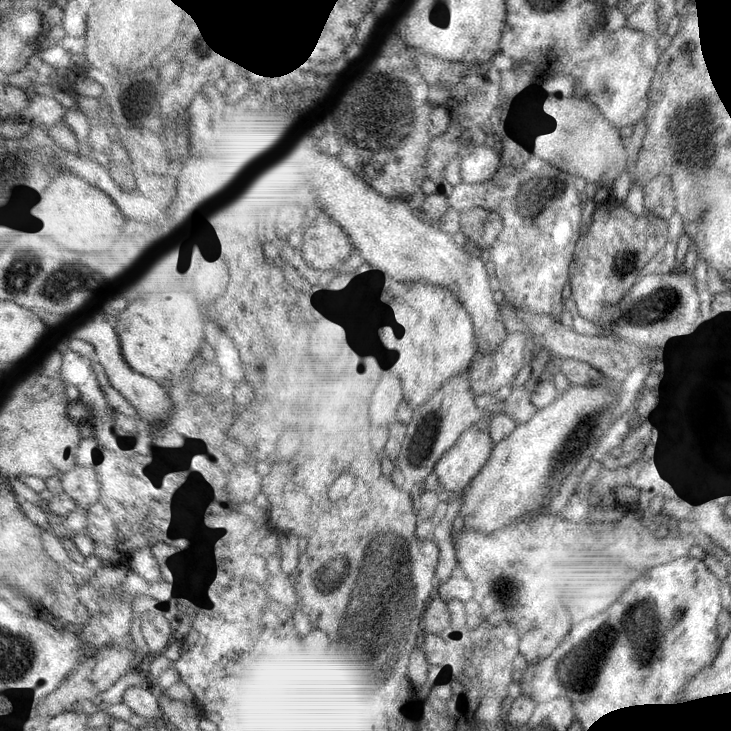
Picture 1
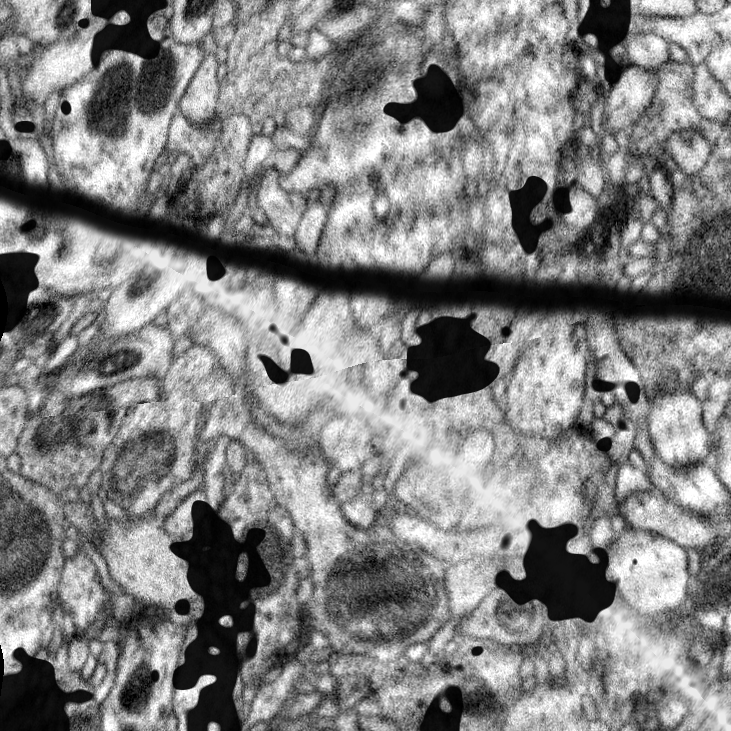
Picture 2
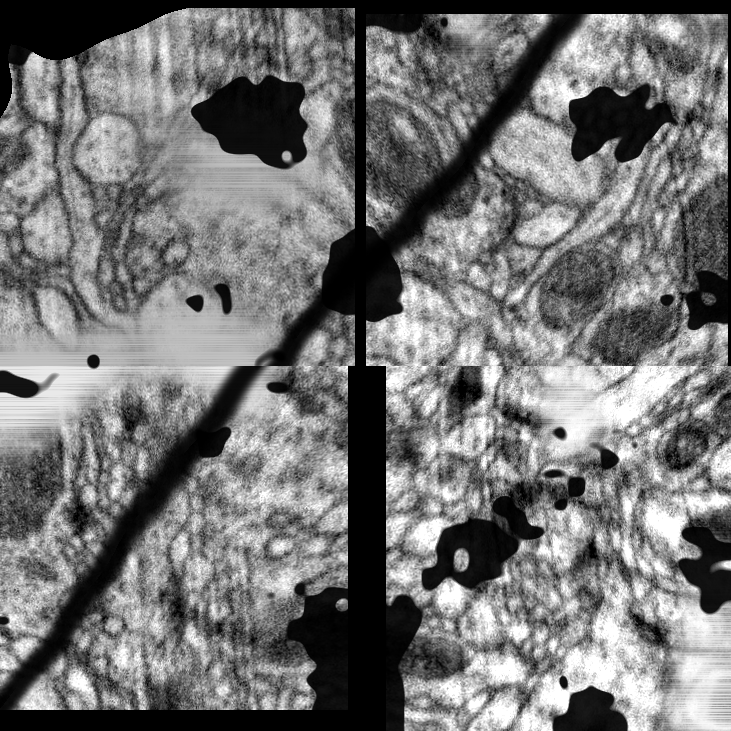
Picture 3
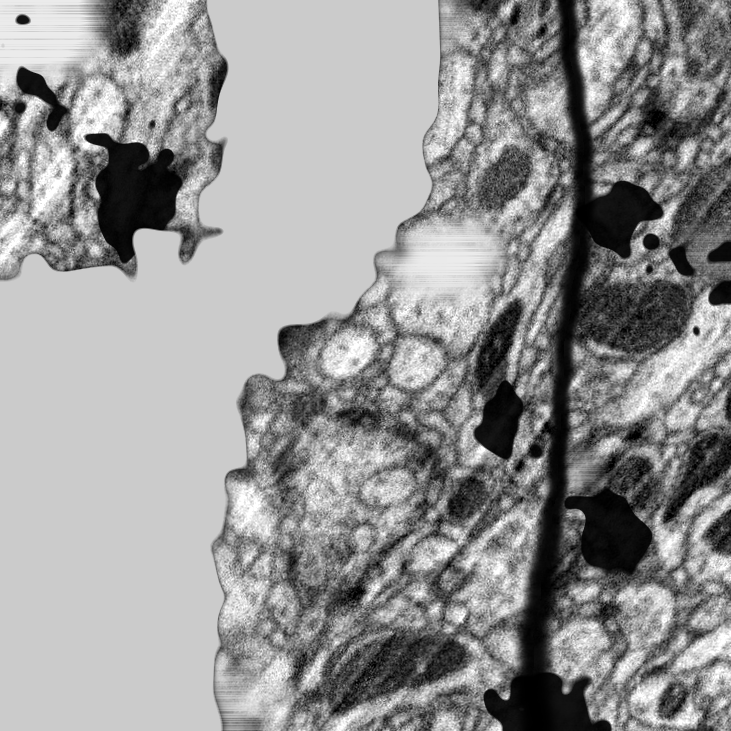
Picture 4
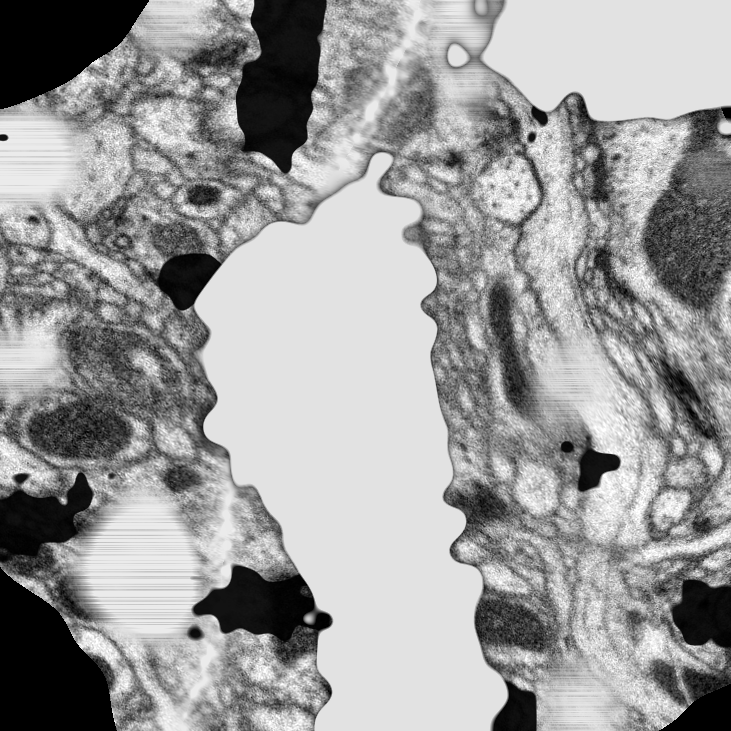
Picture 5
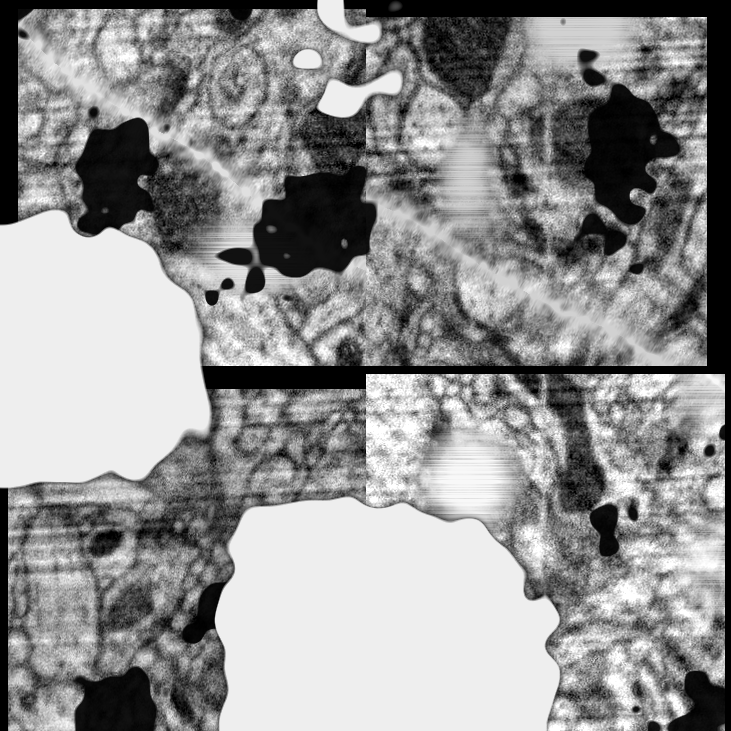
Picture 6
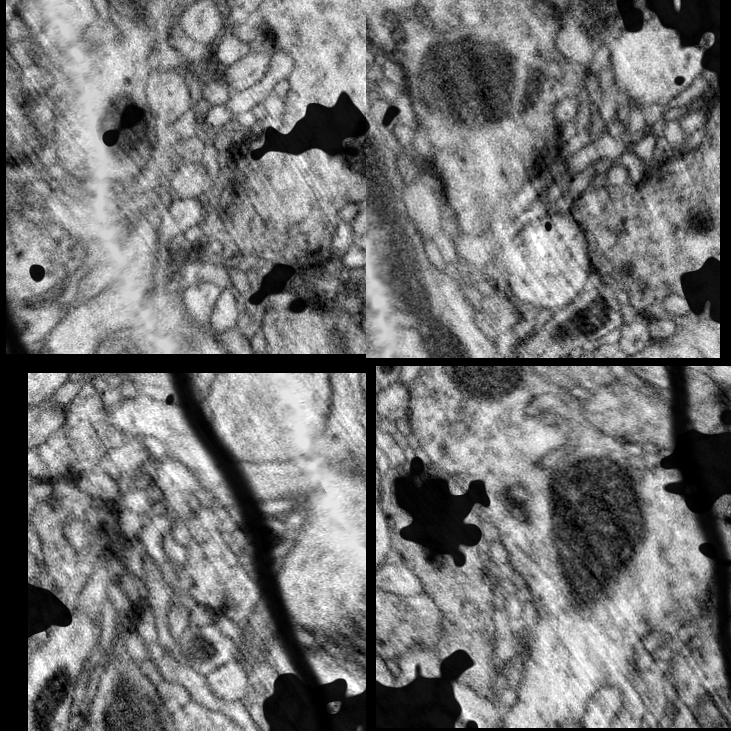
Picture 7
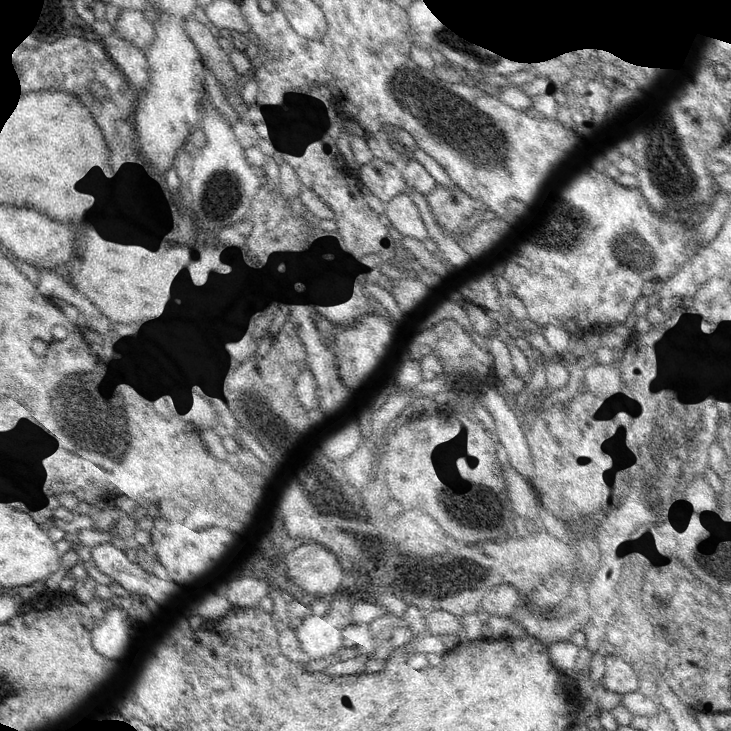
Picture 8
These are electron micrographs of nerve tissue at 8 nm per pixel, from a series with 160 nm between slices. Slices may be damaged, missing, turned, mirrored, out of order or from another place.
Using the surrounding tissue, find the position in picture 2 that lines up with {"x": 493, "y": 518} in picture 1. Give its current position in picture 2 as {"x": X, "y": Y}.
{"x": 247, "y": 217}

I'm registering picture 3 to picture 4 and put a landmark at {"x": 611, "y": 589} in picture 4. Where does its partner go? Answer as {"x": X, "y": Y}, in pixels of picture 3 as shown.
{"x": 641, "y": 592}

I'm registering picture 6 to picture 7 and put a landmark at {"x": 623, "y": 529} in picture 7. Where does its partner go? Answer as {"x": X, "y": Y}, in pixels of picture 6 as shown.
{"x": 167, "y": 171}

